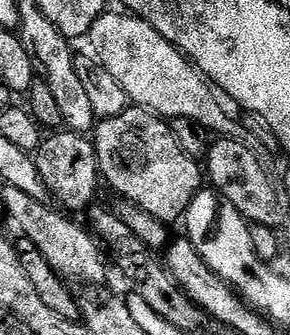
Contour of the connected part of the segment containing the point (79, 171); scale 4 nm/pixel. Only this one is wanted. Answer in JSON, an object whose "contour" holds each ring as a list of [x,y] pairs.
{"contour":[[[68,129],[51,133],[43,137],[40,148],[34,151],[32,157],[36,164],[36,172],[40,172],[40,177],[44,179],[51,199],[63,211],[83,210],[86,212],[95,205],[94,197],[98,194],[98,182],[100,186],[100,171],[96,148],[87,135],[75,134]]]}

